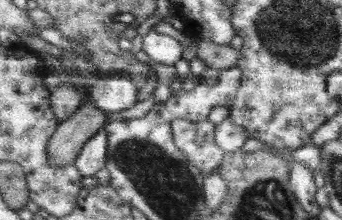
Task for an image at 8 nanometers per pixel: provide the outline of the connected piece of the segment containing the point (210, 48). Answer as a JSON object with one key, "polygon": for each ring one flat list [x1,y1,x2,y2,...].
{"polygon":[[187,28,184,33,188,35,191,40,198,47,197,60,206,63,211,69,216,71,227,70,236,66,238,59,240,59,240,51,237,48,229,45,214,44,211,41,206,41,195,35]]}

